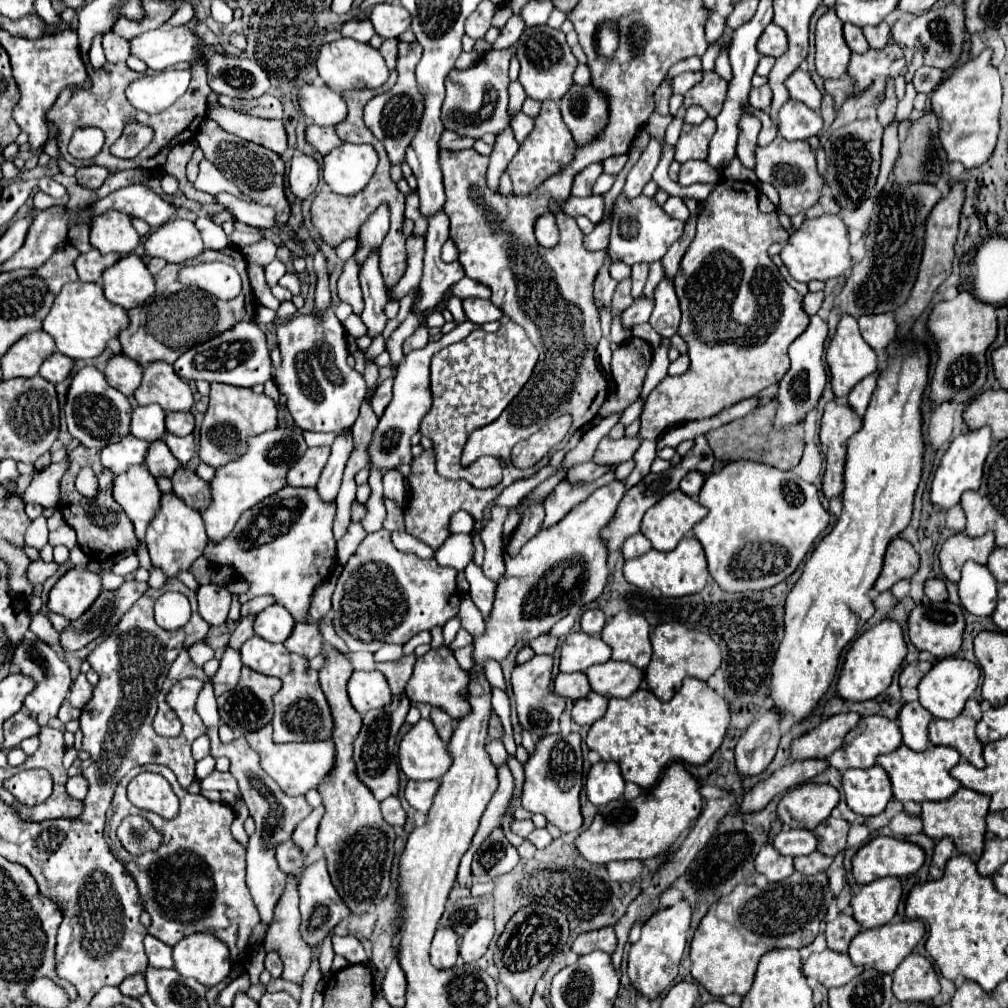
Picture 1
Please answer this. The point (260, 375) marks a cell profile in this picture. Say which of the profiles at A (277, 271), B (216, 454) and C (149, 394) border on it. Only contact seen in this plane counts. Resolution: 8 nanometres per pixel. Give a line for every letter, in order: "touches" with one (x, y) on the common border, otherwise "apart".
A: apart
B: touches (231, 384)
C: touches (177, 373)

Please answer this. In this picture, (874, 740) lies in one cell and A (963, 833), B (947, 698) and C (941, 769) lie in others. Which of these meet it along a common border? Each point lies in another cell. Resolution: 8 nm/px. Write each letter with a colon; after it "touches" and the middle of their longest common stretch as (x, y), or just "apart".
A: apart
B: apart
C: touches (887, 753)

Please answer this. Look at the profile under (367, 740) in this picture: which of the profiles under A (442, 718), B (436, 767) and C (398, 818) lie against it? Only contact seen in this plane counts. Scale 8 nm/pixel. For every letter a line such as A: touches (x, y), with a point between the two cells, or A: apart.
A: apart
B: touches (398, 759)
C: touches (388, 797)

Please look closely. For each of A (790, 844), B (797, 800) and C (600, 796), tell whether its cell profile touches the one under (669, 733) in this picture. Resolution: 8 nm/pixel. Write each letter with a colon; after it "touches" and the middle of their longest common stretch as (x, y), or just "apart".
A: apart
B: apart
C: touches (617, 765)

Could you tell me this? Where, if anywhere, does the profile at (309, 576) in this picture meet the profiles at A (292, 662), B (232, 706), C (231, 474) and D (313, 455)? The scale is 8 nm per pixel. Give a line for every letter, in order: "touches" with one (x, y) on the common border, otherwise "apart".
A: apart
B: apart
C: touches (243, 513)
D: touches (301, 486)

